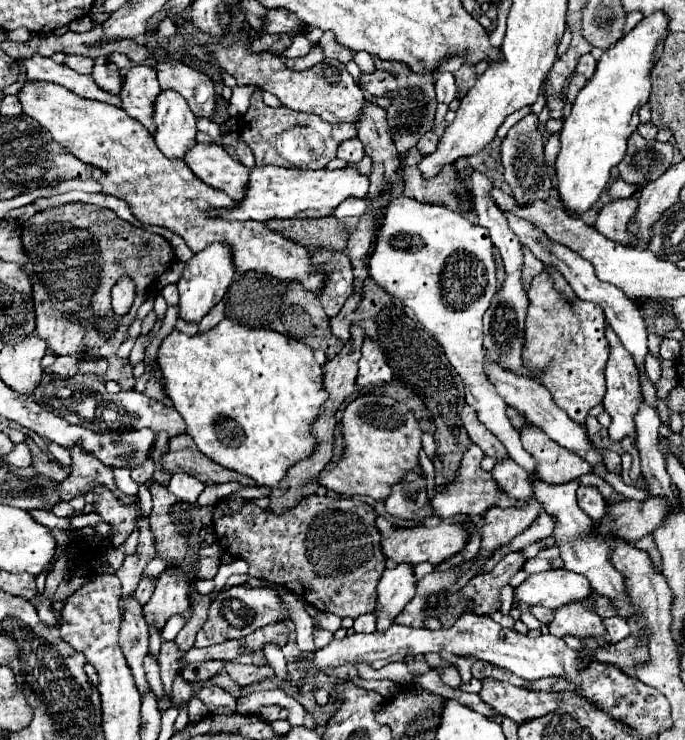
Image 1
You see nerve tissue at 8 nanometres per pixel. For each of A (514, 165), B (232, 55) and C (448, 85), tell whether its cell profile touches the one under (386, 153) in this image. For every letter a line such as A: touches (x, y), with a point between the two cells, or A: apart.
A: apart
B: touches (360, 111)
C: apart

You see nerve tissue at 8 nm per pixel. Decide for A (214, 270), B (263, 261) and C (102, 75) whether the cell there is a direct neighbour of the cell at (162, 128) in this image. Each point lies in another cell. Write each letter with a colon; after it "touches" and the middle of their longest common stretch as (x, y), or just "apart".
A: apart
B: touches (162, 151)
C: apart

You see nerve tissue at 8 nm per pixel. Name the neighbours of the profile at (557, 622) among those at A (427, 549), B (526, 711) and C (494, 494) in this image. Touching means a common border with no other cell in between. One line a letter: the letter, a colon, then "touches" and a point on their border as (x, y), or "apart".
A: apart
B: apart
C: apart

